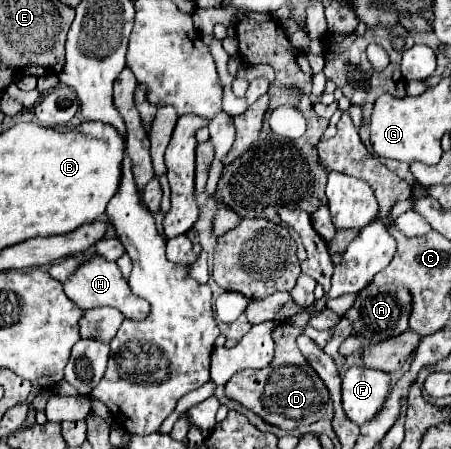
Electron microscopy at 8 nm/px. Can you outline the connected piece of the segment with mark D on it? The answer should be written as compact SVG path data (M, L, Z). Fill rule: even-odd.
M279 323L273 329L273 341L275 341L275 355L271 363L263 369L243 369L235 373L229 383L225 385L225 397L241 403L245 409L253 411L257 417L261 417L265 423L275 425L279 429L301 429L315 421L319 421L325 413L325 407L329 403L327 387L311 371L307 361L303 359L301 351L297 349L295 339L303 333L303 329L291 325L291 323Z

